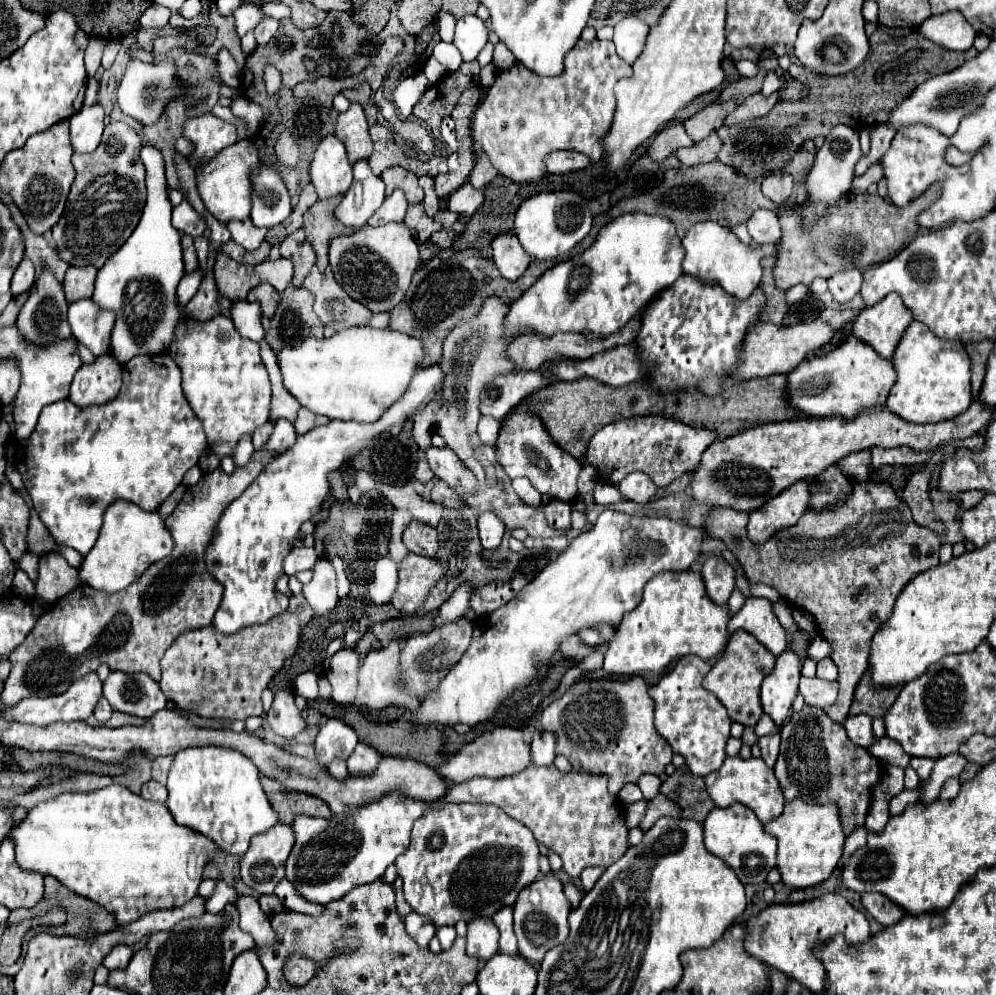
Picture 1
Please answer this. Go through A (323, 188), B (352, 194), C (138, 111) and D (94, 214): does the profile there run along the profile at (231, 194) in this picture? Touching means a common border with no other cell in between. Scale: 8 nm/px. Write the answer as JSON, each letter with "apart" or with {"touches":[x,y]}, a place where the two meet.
{"A":"apart","B":"apart","C":"apart","D":"apart"}

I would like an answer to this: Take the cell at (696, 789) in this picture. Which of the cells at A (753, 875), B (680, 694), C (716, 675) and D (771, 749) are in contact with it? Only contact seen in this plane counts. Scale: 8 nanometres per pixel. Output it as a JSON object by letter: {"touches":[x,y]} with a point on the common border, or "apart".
{"A":{"touches":[708,814]},"B":{"touches":[692,772]},"C":"apart","D":"apart"}

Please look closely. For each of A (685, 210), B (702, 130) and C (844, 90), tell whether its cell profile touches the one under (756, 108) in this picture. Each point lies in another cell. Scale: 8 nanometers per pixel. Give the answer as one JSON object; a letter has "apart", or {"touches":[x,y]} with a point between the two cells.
{"A":"apart","B":{"touches":[729,113]},"C":{"touches":[753,119]}}

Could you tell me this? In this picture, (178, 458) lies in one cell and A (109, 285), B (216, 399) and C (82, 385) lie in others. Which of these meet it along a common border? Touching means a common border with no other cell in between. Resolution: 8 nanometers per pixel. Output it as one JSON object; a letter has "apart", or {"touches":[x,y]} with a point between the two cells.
{"A":{"touches":[144,354]},"B":{"touches":[187,401]},"C":{"touches":[100,403]}}

